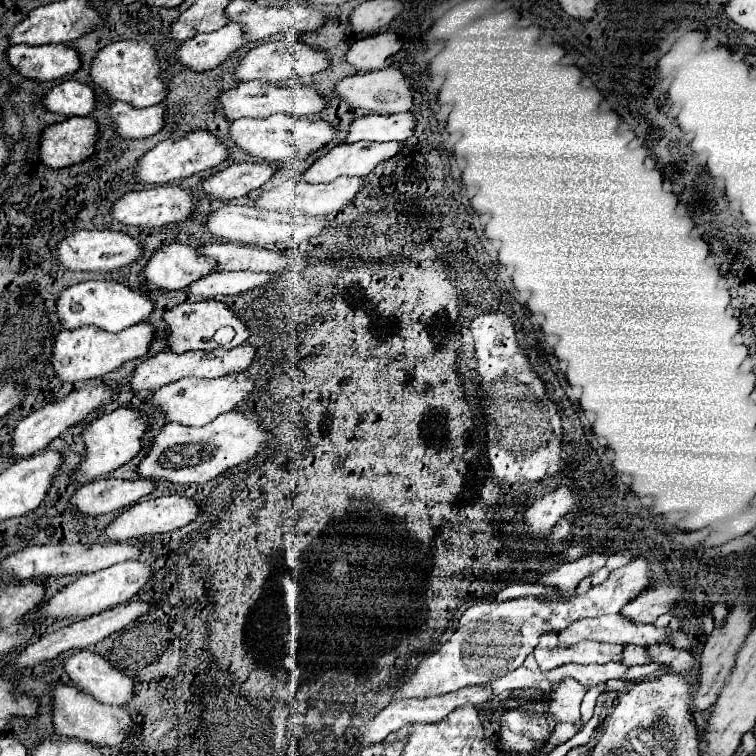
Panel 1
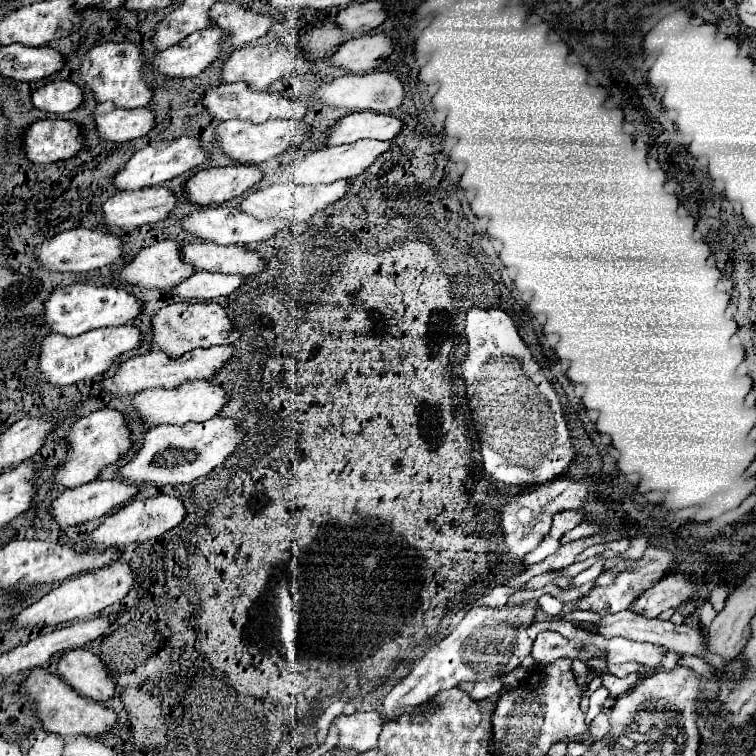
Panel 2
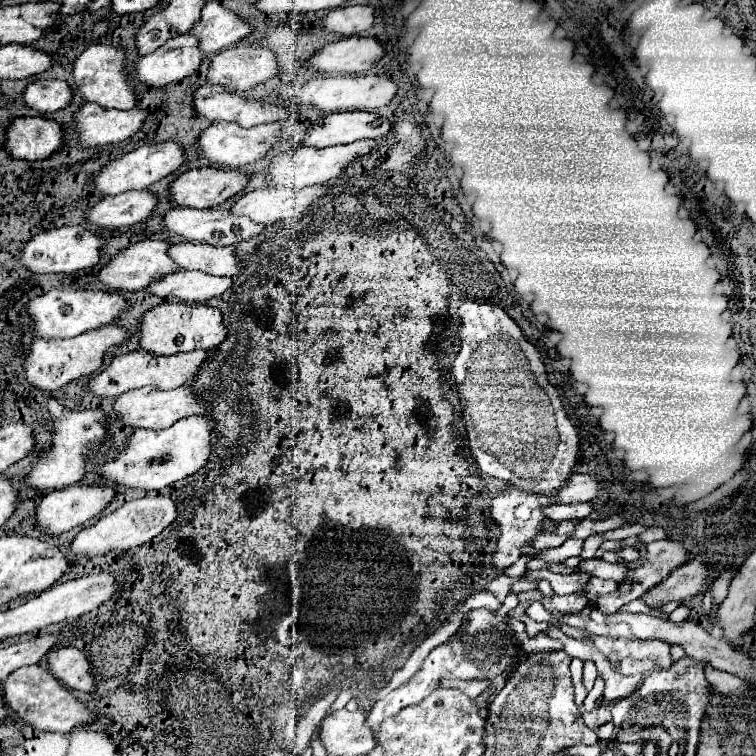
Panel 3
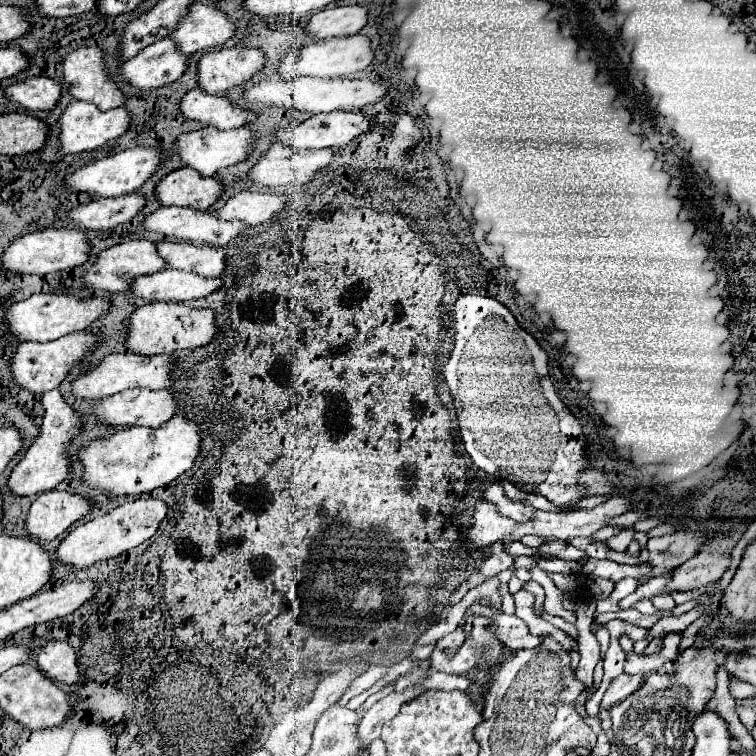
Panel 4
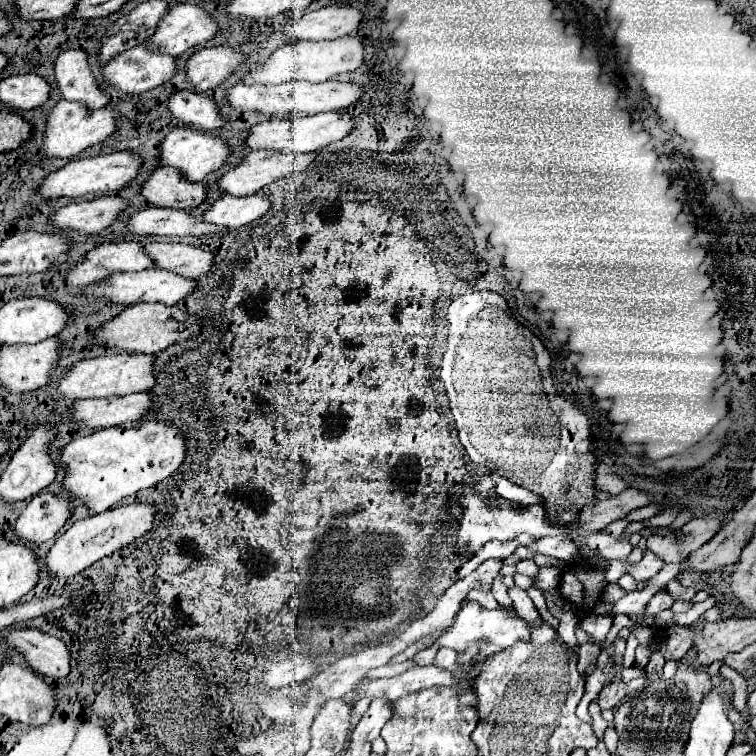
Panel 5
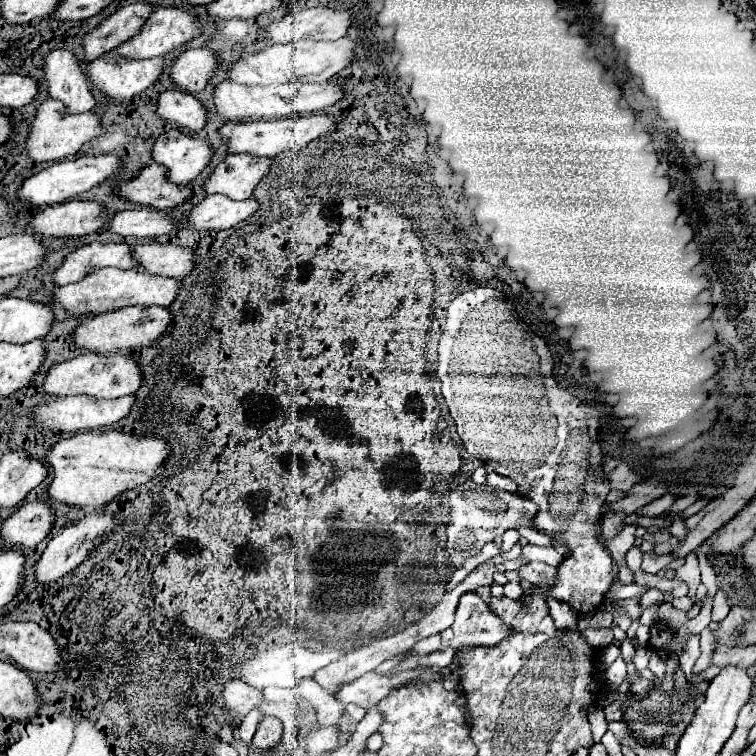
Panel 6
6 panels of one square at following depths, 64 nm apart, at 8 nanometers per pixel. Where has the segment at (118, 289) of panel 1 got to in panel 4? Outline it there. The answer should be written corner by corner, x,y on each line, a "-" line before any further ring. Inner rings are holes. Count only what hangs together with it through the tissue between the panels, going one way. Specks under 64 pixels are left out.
32,294
28,300
16,302
10,306
6,316
6,328
12,336
20,340
34,340
34,342
50,342
56,338
62,338
66,334
74,334
80,330
86,330
92,322
100,320
108,310
112,302
104,298
80,298
70,294

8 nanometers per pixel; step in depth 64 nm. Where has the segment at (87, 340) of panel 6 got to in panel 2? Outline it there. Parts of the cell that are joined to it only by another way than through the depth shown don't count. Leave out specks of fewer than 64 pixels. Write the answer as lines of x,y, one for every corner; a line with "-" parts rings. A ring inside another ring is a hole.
178,302
162,308
154,318
152,318
152,328
154,328
154,348
168,352
170,356
182,356
184,352
192,348
212,348
220,344
234,344
240,340
240,332
234,328
230,338
224,338
222,332
232,328
232,322
224,308
216,302

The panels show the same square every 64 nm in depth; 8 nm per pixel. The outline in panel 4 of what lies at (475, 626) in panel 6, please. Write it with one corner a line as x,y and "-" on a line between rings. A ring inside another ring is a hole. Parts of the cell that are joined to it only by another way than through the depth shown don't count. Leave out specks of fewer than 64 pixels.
496,614
496,616
492,616
492,620
494,620
494,624
487,630
496,634
506,648
522,650
522,648
536,648
542,644
542,638
532,636
528,626
518,616

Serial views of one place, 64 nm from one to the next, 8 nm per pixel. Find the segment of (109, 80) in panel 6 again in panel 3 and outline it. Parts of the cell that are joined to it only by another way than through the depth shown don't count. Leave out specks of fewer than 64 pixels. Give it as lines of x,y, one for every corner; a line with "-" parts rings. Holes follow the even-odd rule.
184,34
168,40
156,52
142,56
134,68
140,82
148,86
164,86
194,74
204,58
206,54
198,48
196,36

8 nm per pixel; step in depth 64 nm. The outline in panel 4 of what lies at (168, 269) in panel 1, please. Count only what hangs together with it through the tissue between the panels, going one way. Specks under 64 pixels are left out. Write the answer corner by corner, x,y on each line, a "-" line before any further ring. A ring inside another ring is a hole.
130,240
118,246
112,246
104,252
100,252
98,262
84,274
84,284
88,288
98,288
98,290
106,290
106,292
128,292
132,286
132,280
136,276
146,276
152,272
160,272
168,268
168,264
164,264
164,258
160,258
160,254
156,254
156,242
150,240

